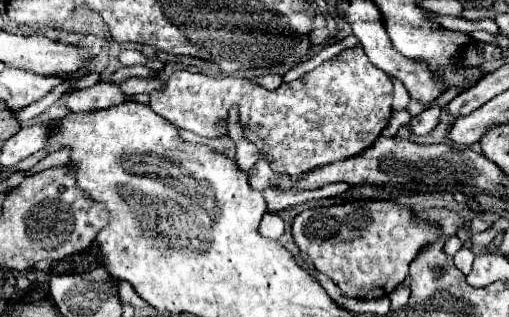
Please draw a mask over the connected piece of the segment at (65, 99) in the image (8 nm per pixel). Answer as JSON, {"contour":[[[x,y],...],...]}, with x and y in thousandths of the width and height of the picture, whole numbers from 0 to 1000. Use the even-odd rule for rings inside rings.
{"contour":[[[193,259],[181,278],[153,278],[118,303],[122,334],[130,334],[138,353],[193,353],[255,309],[259,303],[240,297],[228,265],[212,259]]]}

